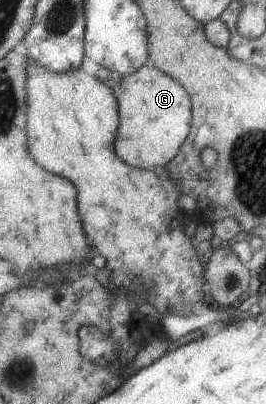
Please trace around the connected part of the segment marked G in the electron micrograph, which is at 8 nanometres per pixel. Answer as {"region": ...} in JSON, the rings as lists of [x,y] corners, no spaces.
{"region":[[[153,63],[134,75],[123,76],[113,87],[118,98],[121,124],[118,128],[118,157],[134,168],[152,169],[169,164],[181,151],[193,125],[193,105],[185,86],[156,69]]]}

